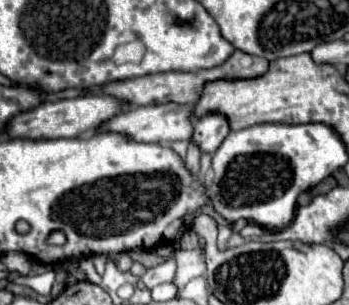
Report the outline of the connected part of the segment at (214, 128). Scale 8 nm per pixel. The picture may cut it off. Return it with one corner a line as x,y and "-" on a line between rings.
208,114
208,116
202,116
198,120
198,124
194,124
192,142
200,148
202,154
214,154
228,132
230,132
230,128
228,128
228,122
224,116

